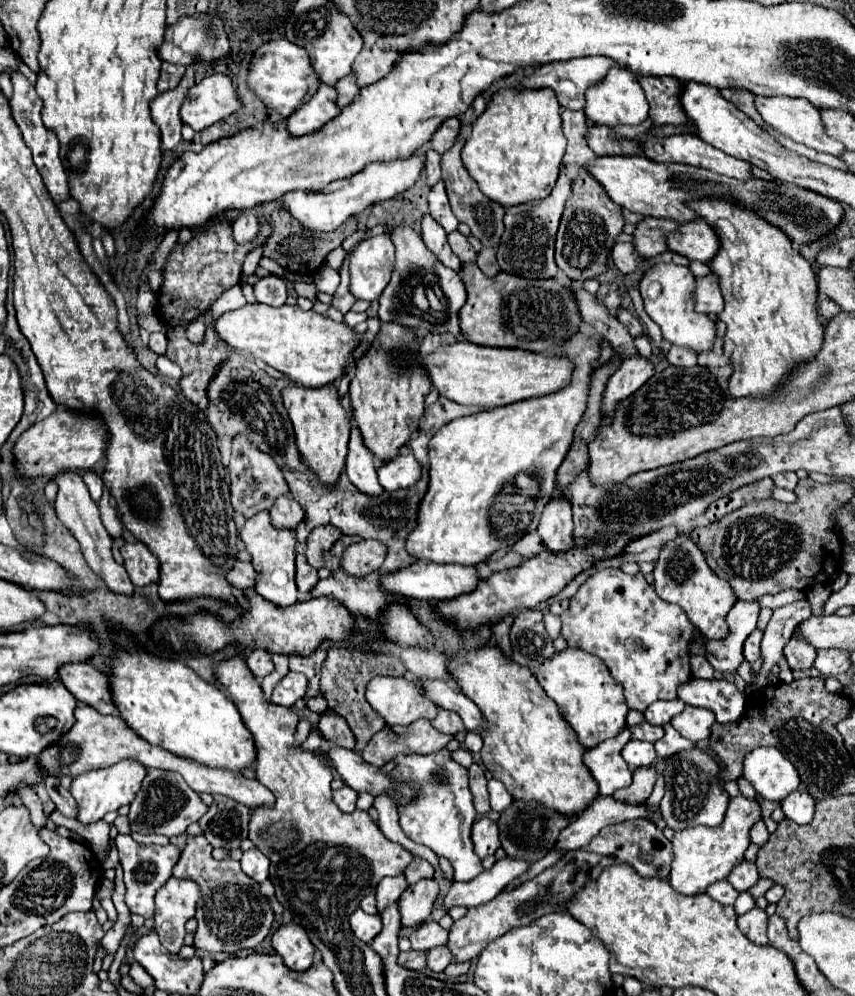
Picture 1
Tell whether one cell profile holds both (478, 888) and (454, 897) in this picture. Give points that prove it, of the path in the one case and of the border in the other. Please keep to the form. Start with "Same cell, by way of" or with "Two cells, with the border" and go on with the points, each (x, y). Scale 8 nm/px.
Same cell, by way of (470, 898)

